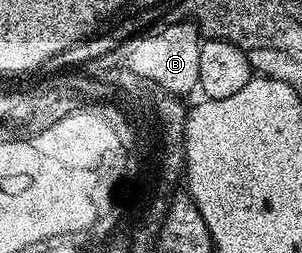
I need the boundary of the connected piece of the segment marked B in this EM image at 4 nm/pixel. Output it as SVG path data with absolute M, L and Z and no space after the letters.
M192 20L173 22L162 30L150 29L136 38L125 38L117 50L116 61L144 79L153 80L161 92L168 95L184 96L198 89L199 52L203 41L199 27Z

